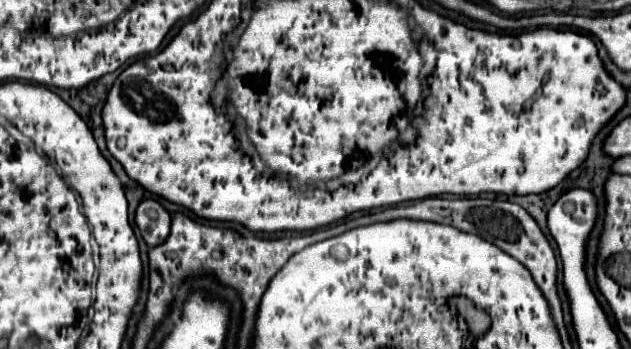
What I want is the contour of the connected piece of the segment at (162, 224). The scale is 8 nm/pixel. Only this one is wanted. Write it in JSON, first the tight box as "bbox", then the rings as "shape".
{"bbox":[136,199,172,247],"shape":[[[148,199],[148,201],[142,201],[138,205],[136,225],[138,225],[144,241],[148,243],[148,247],[162,245],[168,239],[170,221],[172,219],[170,219],[168,211],[160,203]]]}

